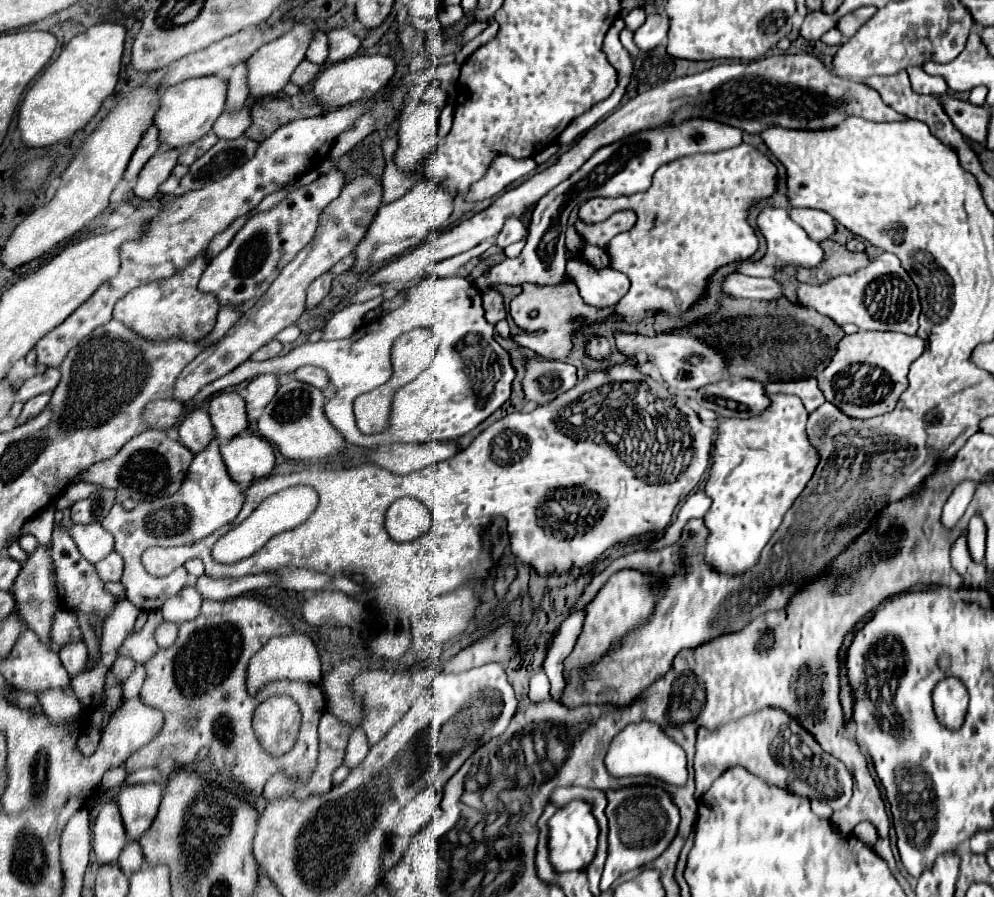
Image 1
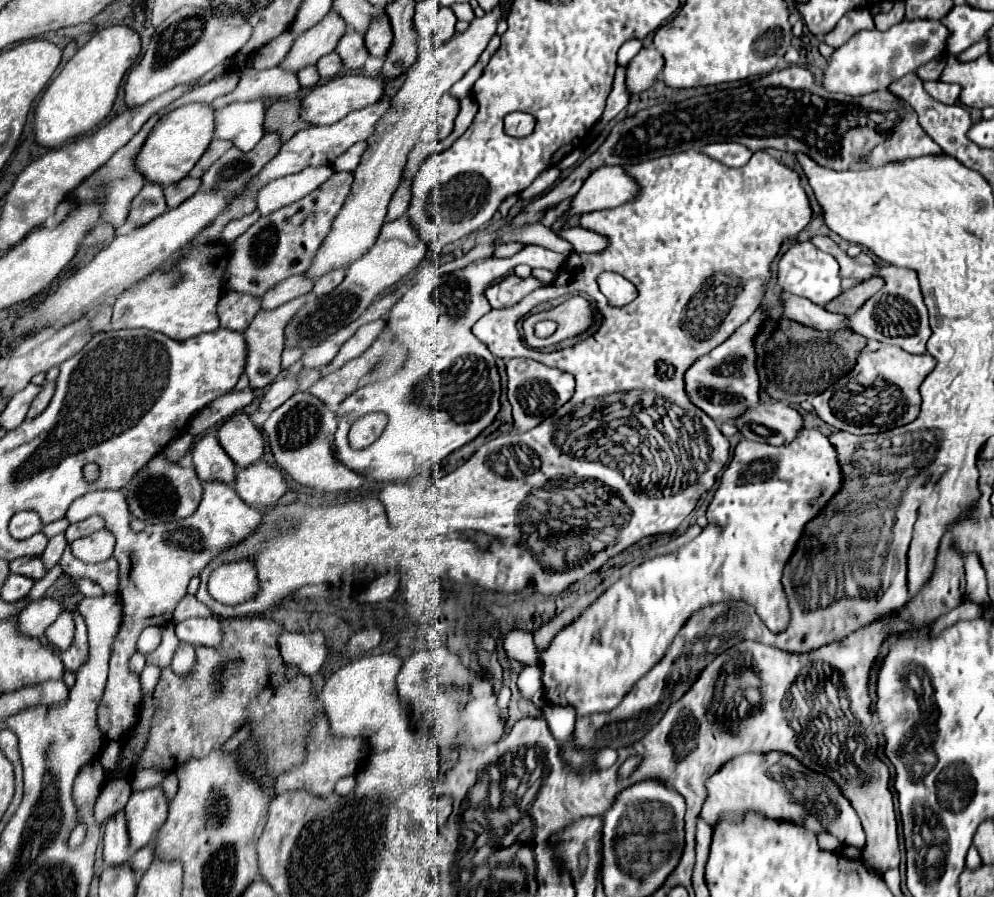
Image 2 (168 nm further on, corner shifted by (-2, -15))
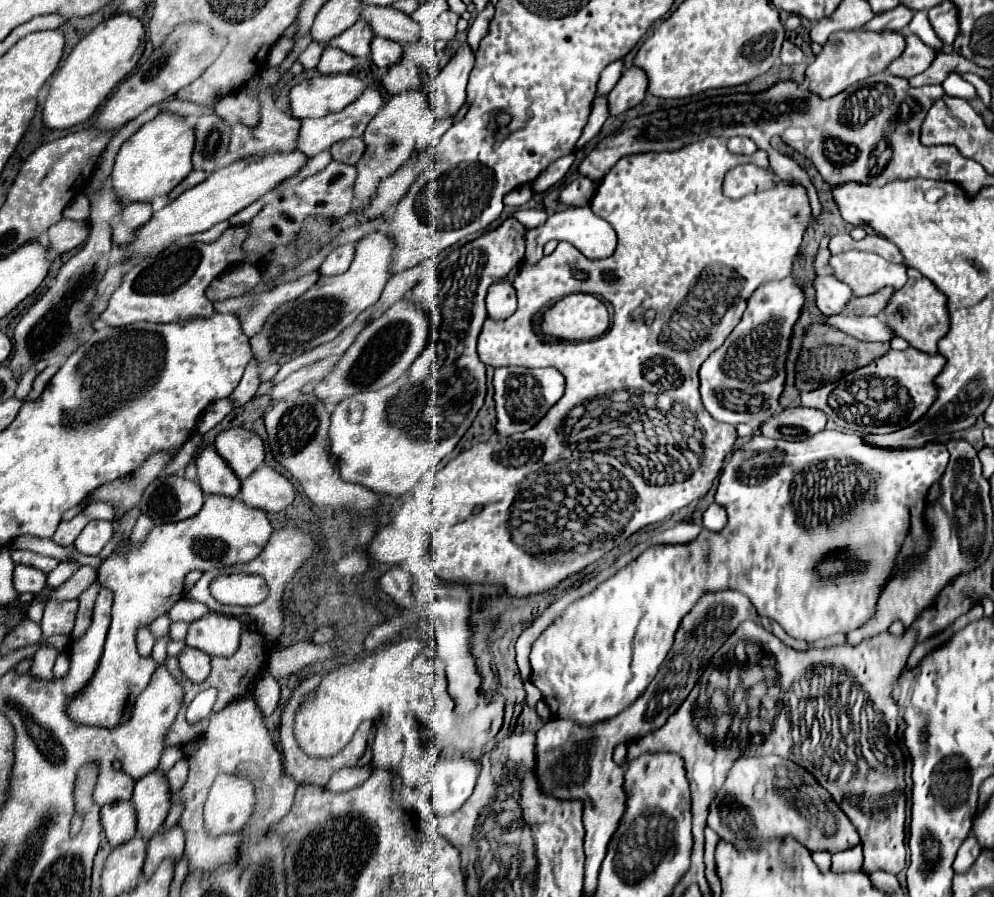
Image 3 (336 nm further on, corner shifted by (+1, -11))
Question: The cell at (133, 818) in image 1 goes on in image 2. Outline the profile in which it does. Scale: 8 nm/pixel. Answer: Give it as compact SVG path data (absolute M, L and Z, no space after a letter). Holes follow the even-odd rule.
M160 786L134 792L124 808L128 820L130 852L144 848L168 816L168 800Z

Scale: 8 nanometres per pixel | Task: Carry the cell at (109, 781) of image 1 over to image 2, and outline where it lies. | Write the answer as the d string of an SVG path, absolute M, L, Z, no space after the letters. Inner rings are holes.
M136 770L134 776L132 776L132 792L138 792L138 790L146 790L150 786L158 786L162 780L164 780L164 772L158 772L158 770Z

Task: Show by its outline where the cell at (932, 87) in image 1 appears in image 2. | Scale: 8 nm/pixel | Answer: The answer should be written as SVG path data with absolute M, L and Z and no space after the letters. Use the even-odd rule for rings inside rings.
M924 82L924 90L930 98L942 102L942 104L956 104L958 98L958 86L956 84L942 84L942 82Z

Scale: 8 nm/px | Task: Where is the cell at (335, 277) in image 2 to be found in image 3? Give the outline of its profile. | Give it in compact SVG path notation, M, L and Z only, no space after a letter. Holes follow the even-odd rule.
M357 242L341 244L341 246L333 248L333 250L327 254L327 258L323 260L321 268L319 268L321 276L331 276L331 274L335 276L335 274L343 274L343 272L351 266L351 262L353 262L355 246L357 246Z

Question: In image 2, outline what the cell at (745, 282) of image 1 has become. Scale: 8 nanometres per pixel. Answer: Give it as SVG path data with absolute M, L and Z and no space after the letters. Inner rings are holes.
M782 294L782 316L804 326L812 326L818 330L842 330L844 316L826 312L822 306L812 304L810 300L794 294Z

